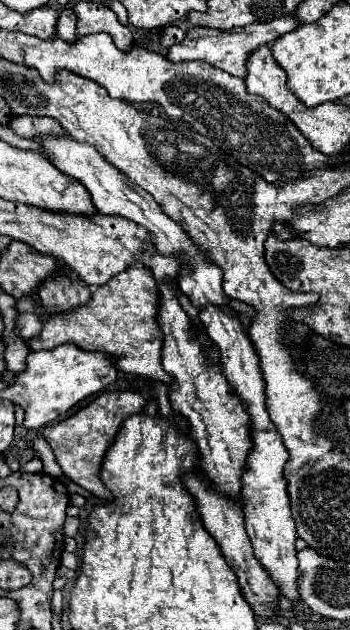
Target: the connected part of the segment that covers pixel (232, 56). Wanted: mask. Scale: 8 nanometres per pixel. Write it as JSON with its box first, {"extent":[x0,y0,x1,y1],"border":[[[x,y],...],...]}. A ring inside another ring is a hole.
{"extent":[166,16,298,78],"border":[[[284,16],[272,22],[256,22],[256,24],[248,24],[242,26],[238,30],[214,30],[214,28],[190,28],[186,38],[180,44],[174,44],[168,49],[166,57],[172,62],[182,62],[182,60],[204,60],[232,76],[238,78],[246,78],[246,58],[262,44],[270,44],[276,38],[280,38],[286,32],[292,32],[294,28],[298,28],[298,20],[294,16]]]}

